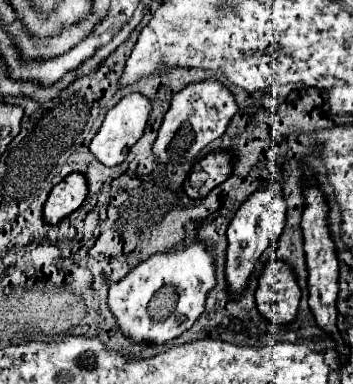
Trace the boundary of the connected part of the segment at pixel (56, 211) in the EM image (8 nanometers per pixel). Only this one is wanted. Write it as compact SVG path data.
M72 173L62 179L48 195L44 205L44 221L46 223L60 223L66 215L74 213L82 201L86 199L86 179L80 173Z

